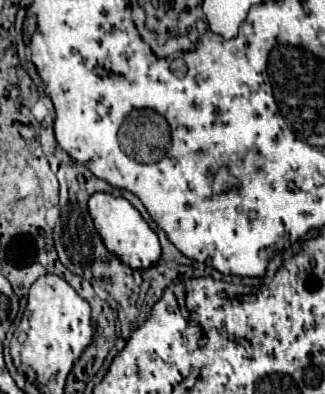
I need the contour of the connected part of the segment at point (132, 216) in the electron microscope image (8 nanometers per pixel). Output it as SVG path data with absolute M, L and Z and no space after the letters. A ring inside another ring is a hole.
M95 193L89 199L89 213L93 217L95 229L99 231L105 247L115 253L125 265L133 269L147 269L161 257L161 247L155 231L145 223L141 213L125 199L113 197L109 193Z

